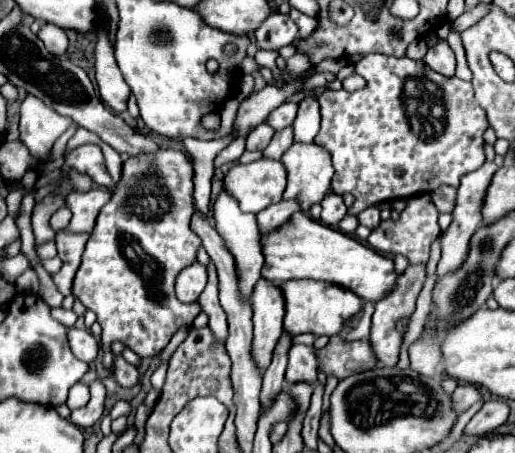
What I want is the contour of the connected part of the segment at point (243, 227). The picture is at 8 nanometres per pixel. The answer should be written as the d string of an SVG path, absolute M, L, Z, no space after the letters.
M221 192L219 198L215 200L213 218L215 218L219 234L223 234L223 240L227 242L227 248L231 250L231 254L237 262L237 270L239 270L239 278L241 278L241 294L245 298L251 298L251 290L257 284L257 280L261 278L259 272L263 266L263 254L261 254L261 244L259 244L261 232L257 226L257 218L255 218L255 214L241 212L239 204L227 192Z

